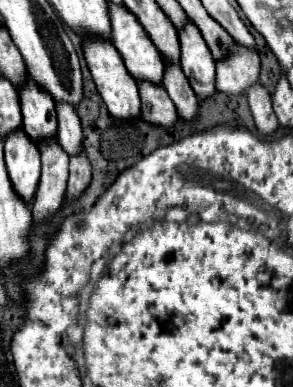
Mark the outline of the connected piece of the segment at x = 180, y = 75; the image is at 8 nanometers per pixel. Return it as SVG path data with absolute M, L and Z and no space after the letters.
M168 64L166 70L164 70L164 82L162 86L166 88L168 96L172 98L176 110L178 110L178 116L184 120L184 122L192 122L196 120L196 112L198 112L198 98L196 94L192 92L184 72L176 66L176 64Z

